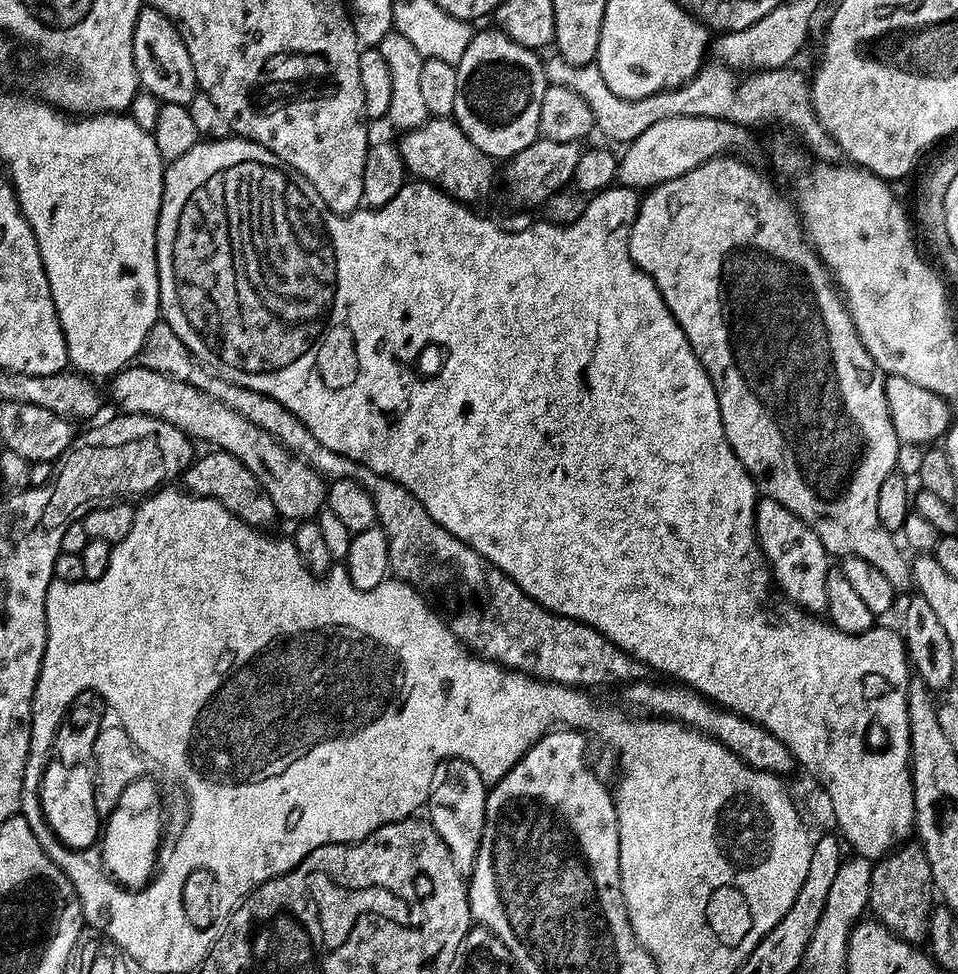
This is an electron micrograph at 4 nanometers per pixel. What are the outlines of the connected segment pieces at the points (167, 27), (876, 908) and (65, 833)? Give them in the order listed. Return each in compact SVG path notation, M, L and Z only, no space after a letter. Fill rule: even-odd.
M141 7L138 22L134 22L134 46L132 57L136 75L140 78L140 88L150 95L157 96L157 101L165 104L187 104L198 91L194 66L190 54L178 34L176 25L156 8Z
M905 843L874 864L868 908L871 913L874 912L873 917L896 937L917 946L925 943L935 900L930 864L926 861L925 852L919 843Z
M66 747L57 749L56 756L61 766L50 764L44 772L43 784L40 787L40 805L52 832L59 840L68 848L71 848L72 851L85 851L93 843L94 845L97 843L102 830L102 818L98 816L100 806L95 791L95 768L93 765L81 761L78 755L70 754L70 750L66 750Z

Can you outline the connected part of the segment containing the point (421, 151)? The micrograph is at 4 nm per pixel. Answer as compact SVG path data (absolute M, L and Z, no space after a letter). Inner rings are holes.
M429 118L418 127L405 131L404 136L398 141L398 149L407 171L417 180L425 180L427 184L435 184L436 187L448 193L454 200L461 202L473 202L479 196L488 196L492 192L492 183L497 183L498 168L492 157L487 156L466 134L461 130L460 125L452 118Z

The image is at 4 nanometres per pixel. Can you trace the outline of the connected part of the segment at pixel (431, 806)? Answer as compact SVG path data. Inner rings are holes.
M456 758L451 761L450 767L452 776L446 777L444 781L441 779L428 794L426 816L442 842L446 842L450 858L454 858L454 870L468 878L472 875L472 864L476 860L476 851L482 838L488 788L478 770L474 770L468 761Z

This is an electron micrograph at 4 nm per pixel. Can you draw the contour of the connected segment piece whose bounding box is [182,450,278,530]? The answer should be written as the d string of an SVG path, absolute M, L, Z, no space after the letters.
M219 450L205 452L208 452L205 456L197 455L182 473L183 491L198 498L219 500L222 506L226 506L226 510L230 510L230 514L234 514L251 528L271 529L271 524L277 523L278 517L274 502L270 502L270 494L262 490L262 482L258 482L258 478L254 478L254 474L250 474L250 470L246 470L246 466L242 466L238 458L234 458L234 454Z

